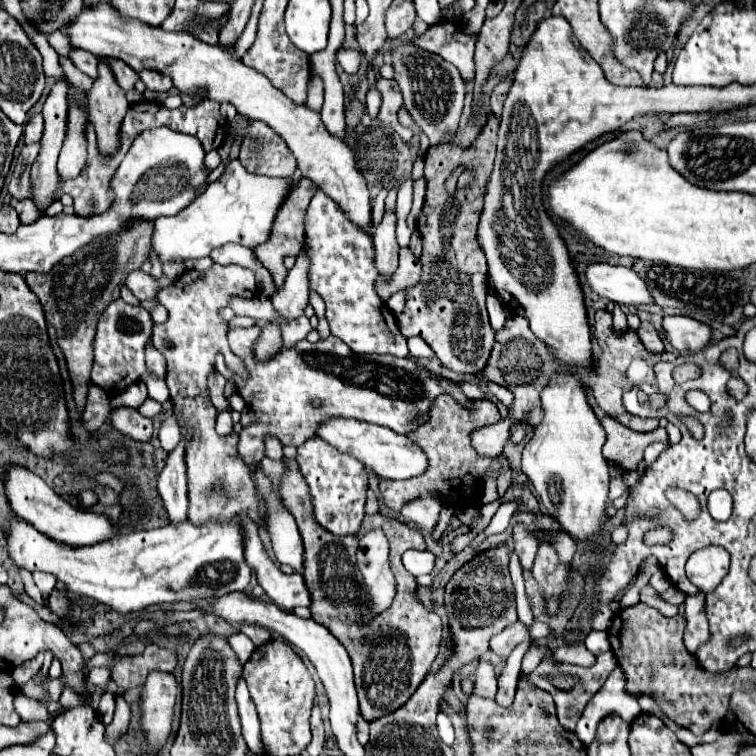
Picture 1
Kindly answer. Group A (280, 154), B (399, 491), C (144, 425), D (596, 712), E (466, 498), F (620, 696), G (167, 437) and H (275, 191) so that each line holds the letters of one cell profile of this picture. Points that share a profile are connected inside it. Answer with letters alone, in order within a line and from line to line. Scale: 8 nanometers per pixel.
A
B E
C
D F
G
H

